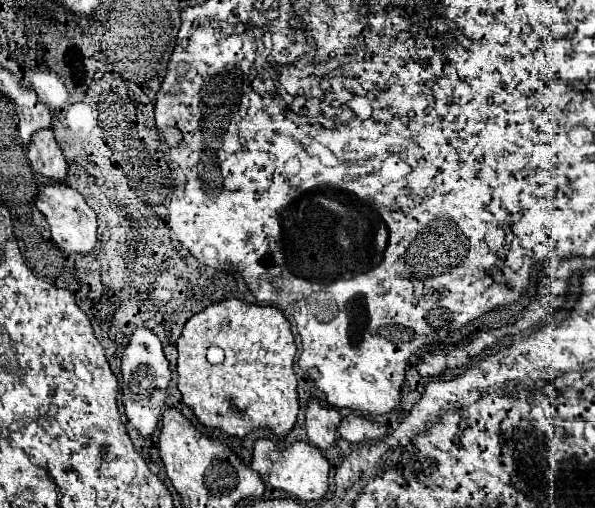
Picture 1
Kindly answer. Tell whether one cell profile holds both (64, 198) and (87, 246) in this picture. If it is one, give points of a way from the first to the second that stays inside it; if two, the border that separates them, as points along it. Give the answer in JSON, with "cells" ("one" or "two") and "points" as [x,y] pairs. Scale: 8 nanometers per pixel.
{"cells":"one","points":[[74,222]]}

